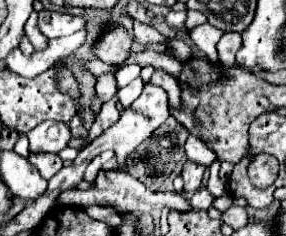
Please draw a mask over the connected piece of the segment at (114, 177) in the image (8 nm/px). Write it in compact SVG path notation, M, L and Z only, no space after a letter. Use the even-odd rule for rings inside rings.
M99 170L93 190L65 190L59 194L59 200L65 206L81 206L83 204L83 208L87 208L91 204L99 204L99 206L109 204L109 206L115 206L117 212L133 212L135 216L141 216L153 208L165 208L165 206L169 206L171 210L179 210L179 212L191 210L189 202L181 194L177 194L177 192L169 192L169 194L167 192L151 192L137 178L133 178L125 172L119 172L119 170Z

